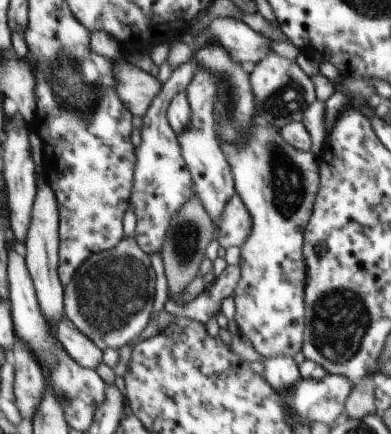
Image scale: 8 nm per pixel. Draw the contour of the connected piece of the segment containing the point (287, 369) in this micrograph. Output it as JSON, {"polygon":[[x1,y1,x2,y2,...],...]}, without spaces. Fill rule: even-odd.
{"polygon":[[287,355,265,357,262,365,263,378,281,395,285,395,285,389,293,387,293,383,297,383,300,379,298,365]]}

